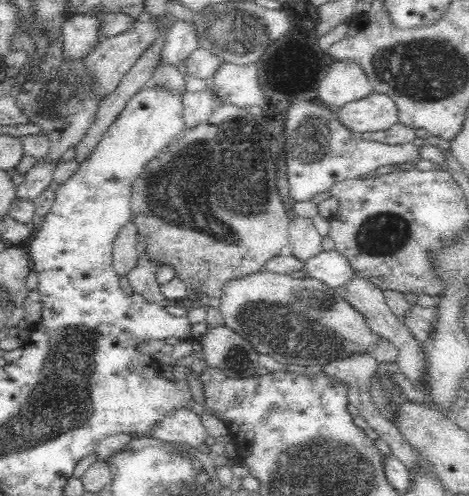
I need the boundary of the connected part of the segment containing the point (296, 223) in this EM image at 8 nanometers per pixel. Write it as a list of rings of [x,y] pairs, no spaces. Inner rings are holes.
[[[295,209],[287,219],[293,255],[308,260],[320,253],[322,236],[316,230],[312,217],[304,216]]]

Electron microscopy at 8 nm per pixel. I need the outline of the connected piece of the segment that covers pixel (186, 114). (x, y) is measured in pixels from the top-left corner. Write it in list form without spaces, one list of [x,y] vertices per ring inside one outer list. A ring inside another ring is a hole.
[[[206,87],[202,90],[188,90],[181,101],[182,118],[188,129],[204,122],[216,106],[213,94]]]

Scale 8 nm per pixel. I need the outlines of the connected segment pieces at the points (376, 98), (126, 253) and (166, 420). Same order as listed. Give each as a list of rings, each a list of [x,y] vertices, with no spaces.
[[[374,92],[360,100],[342,104],[334,112],[340,125],[355,134],[386,130],[398,123],[396,103],[388,95]]]
[[[128,218],[126,224],[120,226],[120,230],[114,236],[113,244],[113,269],[118,278],[124,278],[134,264],[136,264],[136,244],[138,241],[136,223]]]
[[[187,406],[173,407],[151,429],[151,437],[166,443],[187,443],[197,447],[207,434],[196,412]]]

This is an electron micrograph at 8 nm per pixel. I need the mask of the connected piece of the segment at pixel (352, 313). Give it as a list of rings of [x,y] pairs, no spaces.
[[[265,269],[248,272],[228,278],[219,299],[225,325],[247,338],[259,353],[268,353],[285,365],[323,365],[334,358],[372,349],[377,337],[340,292],[314,278],[294,278]]]

